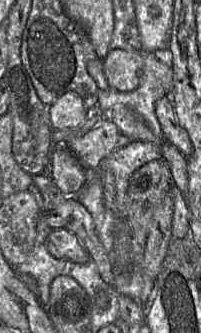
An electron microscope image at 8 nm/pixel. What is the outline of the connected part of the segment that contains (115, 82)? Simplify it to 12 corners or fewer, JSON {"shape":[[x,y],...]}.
{"shape":[[110,49],[109,88],[130,92],[158,82],[171,98],[171,65],[154,52]]}

